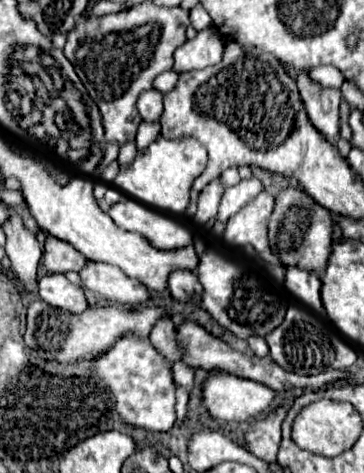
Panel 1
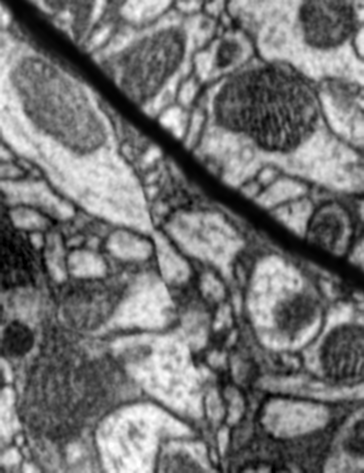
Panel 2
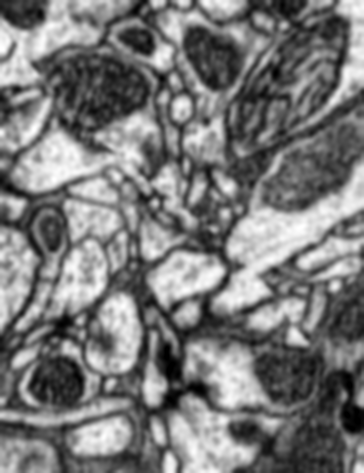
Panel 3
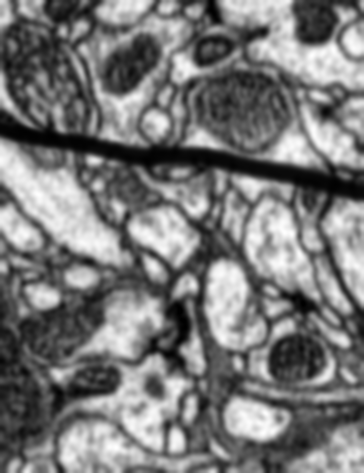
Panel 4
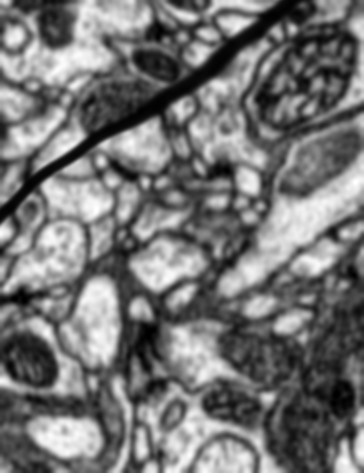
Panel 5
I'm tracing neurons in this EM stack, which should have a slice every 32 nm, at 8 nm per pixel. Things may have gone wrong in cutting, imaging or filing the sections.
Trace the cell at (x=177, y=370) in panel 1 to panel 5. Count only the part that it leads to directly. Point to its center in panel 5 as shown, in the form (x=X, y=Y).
(x=141, y=447)

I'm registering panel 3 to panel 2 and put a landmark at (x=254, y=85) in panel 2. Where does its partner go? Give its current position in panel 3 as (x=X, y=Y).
(x=108, y=69)

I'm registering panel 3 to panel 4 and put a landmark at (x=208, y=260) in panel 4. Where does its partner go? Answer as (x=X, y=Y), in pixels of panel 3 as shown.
(x=134, y=298)

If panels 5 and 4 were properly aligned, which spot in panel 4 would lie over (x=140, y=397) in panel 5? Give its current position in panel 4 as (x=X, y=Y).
(x=191, y=369)

